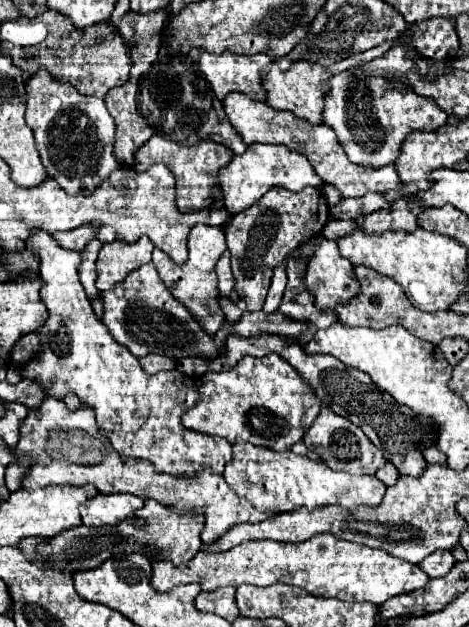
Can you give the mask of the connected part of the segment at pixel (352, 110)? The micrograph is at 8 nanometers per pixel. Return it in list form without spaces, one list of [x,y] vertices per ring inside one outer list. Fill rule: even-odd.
[[[408,25],[408,29],[398,37],[396,45],[392,45],[382,57],[366,61],[354,69],[342,71],[330,79],[330,89],[326,93],[326,107],[322,113],[324,125],[336,131],[336,137],[344,147],[346,155],[350,157],[350,161],[358,165],[380,169],[398,157],[400,145],[410,131],[438,129],[446,125],[448,113],[444,109],[438,109],[434,101],[416,95],[412,89],[406,89],[406,85],[398,79],[374,75],[376,69],[388,73],[406,73],[414,69],[416,59],[410,55],[416,55],[418,51],[412,45],[408,45],[412,41],[412,35],[414,35],[412,25]],[[392,85],[402,85],[402,87],[392,87]]]

